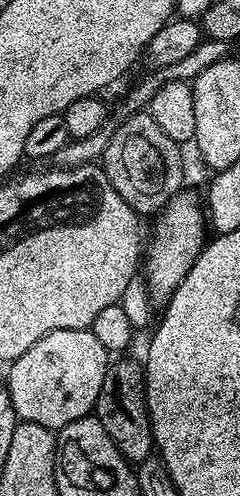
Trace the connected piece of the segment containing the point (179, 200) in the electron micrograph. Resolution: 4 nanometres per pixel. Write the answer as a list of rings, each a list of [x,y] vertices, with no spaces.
[[[181,191],[175,193],[164,204],[158,216],[155,218],[156,230],[152,233],[152,242],[147,242],[146,256],[142,261],[142,277],[148,287],[148,299],[153,306],[163,307],[172,298],[172,292],[186,279],[186,271],[194,267],[194,259],[204,249],[206,236],[206,205],[196,193]]]

